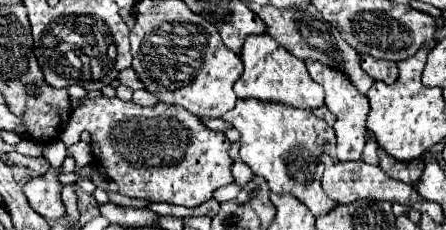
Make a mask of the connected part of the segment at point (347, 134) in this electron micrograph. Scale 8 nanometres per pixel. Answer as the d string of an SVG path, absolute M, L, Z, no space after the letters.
M307 60L305 64L307 64L307 70L309 70L311 78L325 88L325 106L337 116L337 122L333 126L333 130L337 134L337 158L341 162L345 162L345 160L361 160L363 148L365 148L365 132L367 132L365 118L369 114L367 96L359 94L357 88L351 86L347 76L343 76L341 72L333 72L331 68L327 68L325 64L319 64L315 60Z

